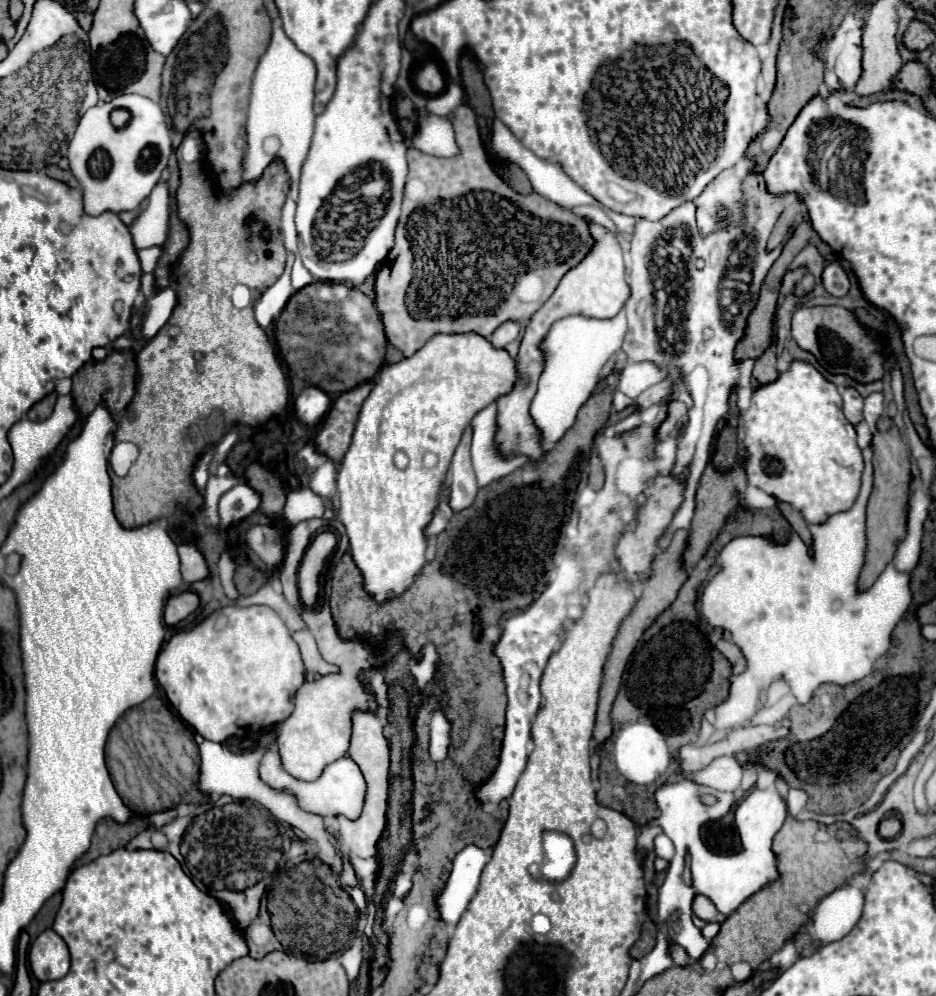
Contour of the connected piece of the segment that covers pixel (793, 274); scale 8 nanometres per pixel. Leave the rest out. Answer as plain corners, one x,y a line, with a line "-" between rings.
798,268
798,270
790,270
790,272
786,272
786,276
784,276
784,280
782,280
780,294
778,294
778,304
782,304
782,300
792,292
792,288
796,286
796,282
802,280
804,274
806,274
804,268

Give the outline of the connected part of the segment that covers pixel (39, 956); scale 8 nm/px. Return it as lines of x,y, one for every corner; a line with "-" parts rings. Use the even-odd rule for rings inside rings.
44,930
30,946
30,968
40,980
60,980
70,968
70,954
66,942
54,932

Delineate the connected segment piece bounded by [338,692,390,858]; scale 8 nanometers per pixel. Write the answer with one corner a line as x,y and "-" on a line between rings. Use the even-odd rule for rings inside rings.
386,692
386,698
378,698
378,694
376,694
376,701
378,702
378,710
375,712
356,712
356,714
354,714
354,718
352,718
352,742
350,742
350,750
348,750
350,758
352,758
352,760
360,766
360,770
362,770
362,774
364,774
364,778
366,778
366,784
368,784
366,804
364,804
362,816
360,816
356,822
346,820
346,818
342,818
342,816
338,818
338,822
340,822
340,838
338,838
340,846
342,846
342,848
346,848
350,854
360,856
360,858
372,858
372,856
376,856
376,852
378,852
376,844
378,844
378,840
380,840
380,836
382,836
382,832
384,832
384,828
386,828
386,810
388,810
390,746
388,746
388,740
386,740
386,736
383,734
383,728
388,722
388,692

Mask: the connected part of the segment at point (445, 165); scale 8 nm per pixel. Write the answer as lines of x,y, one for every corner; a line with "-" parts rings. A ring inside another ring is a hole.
468,104
456,108
452,124
460,146
458,156
434,158
420,150
408,150
410,172
402,214
396,226
396,244
376,276
376,308
382,316
388,342
404,352
404,356
412,356
438,332
478,332
488,338
506,320
526,322
552,296
560,278
572,270
572,266
578,266
584,260
584,254
592,250
592,234
588,234
586,218
542,198
536,192
514,192
492,170
480,140
476,114

